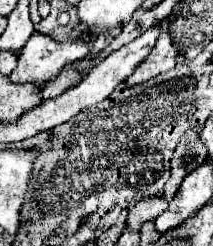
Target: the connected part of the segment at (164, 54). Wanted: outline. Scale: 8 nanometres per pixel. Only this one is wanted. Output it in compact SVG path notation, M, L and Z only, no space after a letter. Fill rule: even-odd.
M162 31L154 49L140 63L140 69L136 69L136 73L126 79L126 85L138 85L138 83L144 83L144 81L148 81L156 75L172 71L174 65L176 65L176 55L178 55L178 51L170 41L168 31Z

